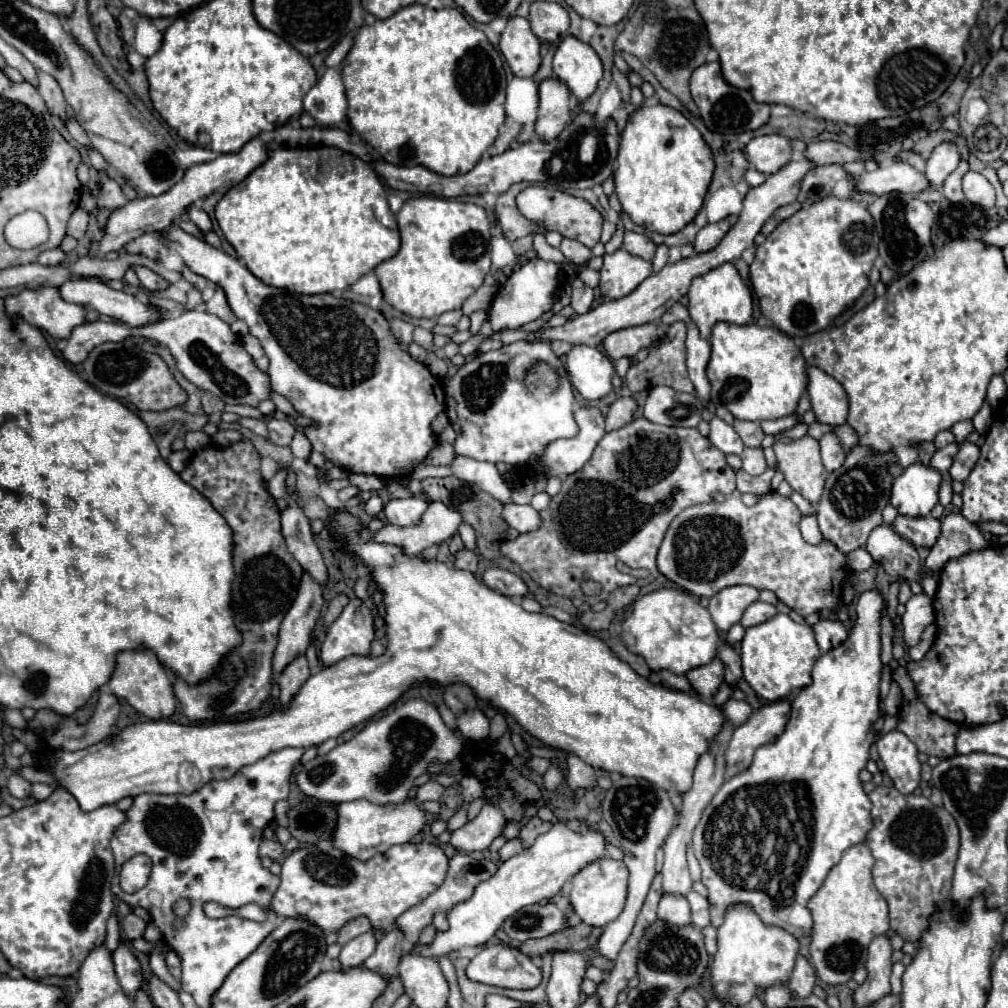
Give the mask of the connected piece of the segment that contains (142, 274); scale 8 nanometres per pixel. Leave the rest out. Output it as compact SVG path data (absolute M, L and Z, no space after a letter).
M134 266L136 274L138 274L138 280L140 280L140 286L150 290L150 292L156 292L156 290L166 290L170 286L168 280L164 280L162 276L158 276L156 272L152 272L150 268L146 266Z

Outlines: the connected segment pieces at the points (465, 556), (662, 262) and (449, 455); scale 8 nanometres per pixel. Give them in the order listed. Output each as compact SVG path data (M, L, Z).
M462 550L456 554L456 562L454 562L454 568L458 570L468 570L468 572L476 572L478 570L478 558L476 558L476 552L470 552L470 550Z
M660 244L658 246L658 250L656 250L656 256L654 256L654 260L652 260L652 264L654 264L654 272L658 272L658 270L662 270L664 266L666 266L666 262L668 262L668 246L664 246L664 244Z
M438 442L438 444L434 446L434 450L428 454L426 464L434 464L434 466L438 466L438 464L448 464L448 462L452 462L452 458L454 458L454 448L452 448L452 444L448 444L448 442Z

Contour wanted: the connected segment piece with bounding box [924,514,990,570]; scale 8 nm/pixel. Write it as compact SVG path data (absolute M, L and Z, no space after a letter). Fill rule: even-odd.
M948 514L940 522L942 522L942 534L924 562L928 570L942 570L950 558L958 558L968 550L980 550L990 544L982 536L980 528L968 522L962 514Z

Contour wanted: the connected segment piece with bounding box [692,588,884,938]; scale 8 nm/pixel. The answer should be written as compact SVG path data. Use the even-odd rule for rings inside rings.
M872 588L872 590L866 590L862 592L858 598L856 598L856 618L852 620L852 628L848 630L848 638L832 648L830 652L824 652L816 664L814 664L814 670L812 670L812 684L802 688L798 692L798 696L792 700L792 712L790 712L790 720L788 720L788 726L784 730L784 734L774 742L774 744L768 744L768 746L760 746L760 750L756 750L754 754L754 760L752 760L752 766L746 768L746 770L740 770L738 774L734 774L732 778L728 778L720 790L714 794L710 806L702 812L702 818L694 830L694 838L692 838L692 846L694 846L694 852L696 852L696 858L702 866L702 882L704 886L708 888L708 900L710 900L710 914L712 914L712 926L720 926L722 918L724 918L724 908L732 902L748 902L754 906L754 910L760 914L760 918L764 918L764 922L768 924L776 924L784 930L788 930L792 936L800 938L804 934L810 934L810 928L812 928L812 916L810 916L810 910L806 908L806 902L810 900L810 896L822 886L828 870L840 862L840 856L842 852L848 848L848 846L854 846L854 844L860 844L864 842L868 830L872 828L872 818L870 818L870 800L862 788L862 782L858 778L860 770L866 766L868 758L870 758L870 746L874 742L874 722L878 718L878 708L880 708L880 698L878 698L878 686L880 686L880 676L882 676L882 660L880 660L880 630L882 630L882 612L884 612L884 596Z

